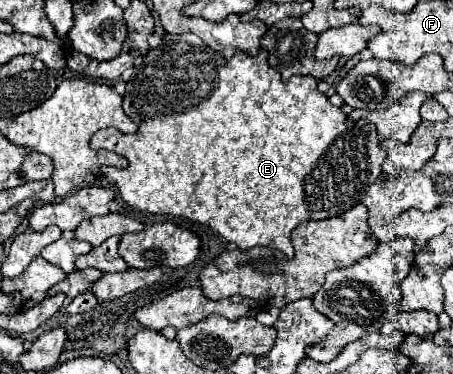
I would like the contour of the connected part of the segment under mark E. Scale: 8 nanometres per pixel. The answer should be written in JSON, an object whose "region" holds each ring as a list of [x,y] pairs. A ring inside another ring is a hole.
{"region":[[[167,33],[165,45],[151,49],[145,57],[141,57],[135,63],[133,75],[127,81],[127,91],[123,95],[123,111],[127,113],[127,117],[133,123],[137,123],[137,127],[139,127],[137,133],[123,135],[123,133],[113,133],[113,129],[101,129],[89,141],[89,145],[93,149],[109,149],[109,151],[115,151],[115,153],[127,157],[127,161],[129,161],[127,168],[102,166],[100,169],[105,177],[109,177],[119,187],[123,201],[139,211],[149,211],[149,213],[157,213],[157,215],[171,215],[173,213],[173,215],[187,217],[187,219],[195,217],[195,221],[209,225],[213,231],[217,231],[227,241],[235,243],[239,249],[249,249],[255,245],[269,245],[269,247],[281,249],[287,257],[291,257],[293,255],[291,231],[295,229],[295,225],[299,225],[301,221],[337,217],[337,215],[349,211],[351,207],[355,207],[361,201],[361,197],[365,195],[367,187],[371,183],[375,183],[375,179],[383,171],[383,161],[387,157],[385,149],[381,147],[381,143],[377,139],[375,125],[369,121],[363,121],[363,125],[351,121],[339,107],[331,105],[329,99],[317,91],[315,77],[291,77],[289,81],[283,81],[279,71],[275,71],[267,63],[267,51],[263,51],[263,49],[255,57],[249,57],[243,51],[237,51],[227,61],[221,57],[221,53],[215,53],[213,49],[203,45],[203,41],[193,33],[183,33],[183,35],[169,35]]]}

